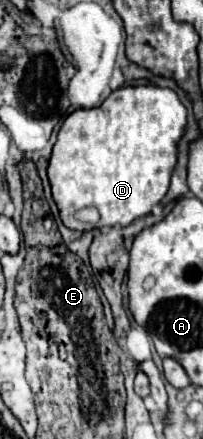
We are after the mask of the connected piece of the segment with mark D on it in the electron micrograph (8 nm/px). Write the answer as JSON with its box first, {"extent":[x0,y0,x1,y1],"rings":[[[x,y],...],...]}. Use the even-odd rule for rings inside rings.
{"extent":[47,86,187,230],"rings":[[[123,86],[111,92],[101,106],[91,110],[75,110],[71,112],[59,134],[57,142],[51,150],[47,176],[51,184],[51,196],[59,208],[59,216],[63,224],[71,230],[93,230],[103,226],[129,226],[133,220],[147,216],[155,204],[167,194],[171,172],[177,162],[177,142],[185,132],[187,110],[171,88],[159,86]],[[81,208],[97,208],[99,222],[85,224],[73,218],[73,214]]]}

